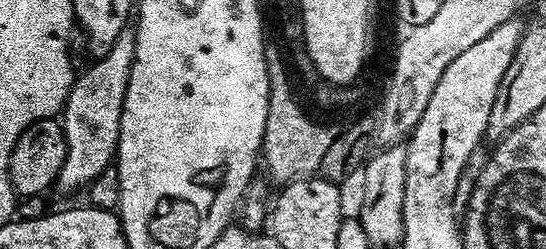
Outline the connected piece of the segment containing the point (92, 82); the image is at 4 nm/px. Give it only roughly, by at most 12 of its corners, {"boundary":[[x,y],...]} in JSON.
{"boundary":[[135,32],[77,76],[55,192],[113,164]]}

